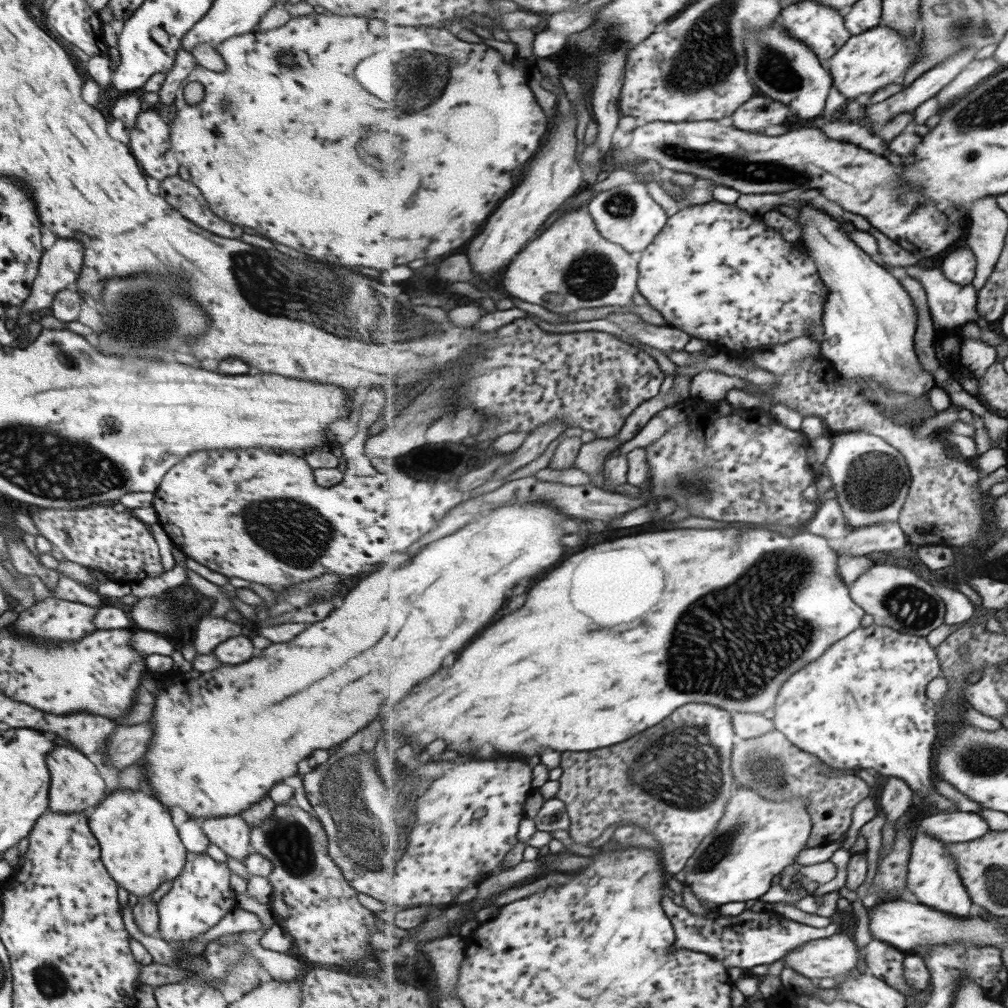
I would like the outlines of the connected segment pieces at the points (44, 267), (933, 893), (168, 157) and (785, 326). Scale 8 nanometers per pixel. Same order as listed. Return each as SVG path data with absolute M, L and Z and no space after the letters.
M59 238L49 250L41 253L35 278L28 297L20 305L19 314L49 307L56 292L74 284L84 255L83 246L77 239Z
M923 831L915 833L912 848L912 861L909 864L908 889L913 894L914 900L925 903L932 909L943 911L956 917L969 916L973 906L972 895L964 885L957 862L951 854L948 843L938 838L926 835Z
M150 109L139 112L129 131L128 148L144 175L159 182L177 175L180 166L172 150L166 122Z
M713 199L701 206L680 207L668 218L668 224L652 245L638 255L638 291L670 326L712 342L720 349L782 345L794 338L808 336L809 329L824 324L829 289L804 249L801 242L785 240L782 232L768 226L763 216L753 215L736 204Z

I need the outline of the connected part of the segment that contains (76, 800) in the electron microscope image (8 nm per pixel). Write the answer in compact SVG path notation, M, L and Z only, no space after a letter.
M63 745L54 747L45 755L45 764L49 771L48 809L61 814L82 812L85 808L98 804L104 799L105 784L97 768L81 751Z

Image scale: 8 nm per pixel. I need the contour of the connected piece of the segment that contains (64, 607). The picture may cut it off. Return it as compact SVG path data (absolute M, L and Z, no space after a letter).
M51 596L42 601L36 601L29 609L18 613L13 629L17 633L17 637L31 637L36 640L41 638L41 641L49 641L49 643L77 641L77 638L95 633L95 626L91 621L97 614L97 610L98 608L91 608L85 604L56 599Z

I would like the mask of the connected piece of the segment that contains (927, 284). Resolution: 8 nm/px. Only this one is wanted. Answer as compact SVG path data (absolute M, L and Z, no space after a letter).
M913 265L905 268L908 276L920 281L927 294L927 303L937 330L949 330L958 332L967 322L979 322L983 316L978 312L978 290L973 284L961 286L956 282L951 282L943 272L942 267L923 268Z

